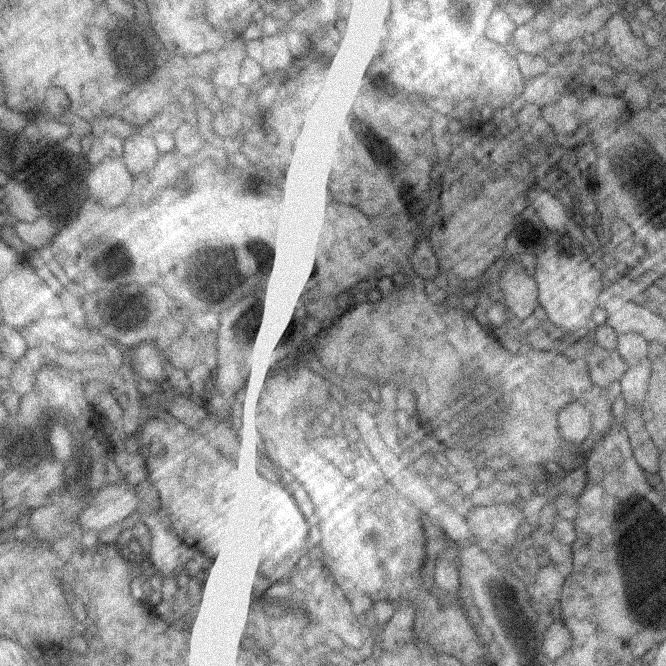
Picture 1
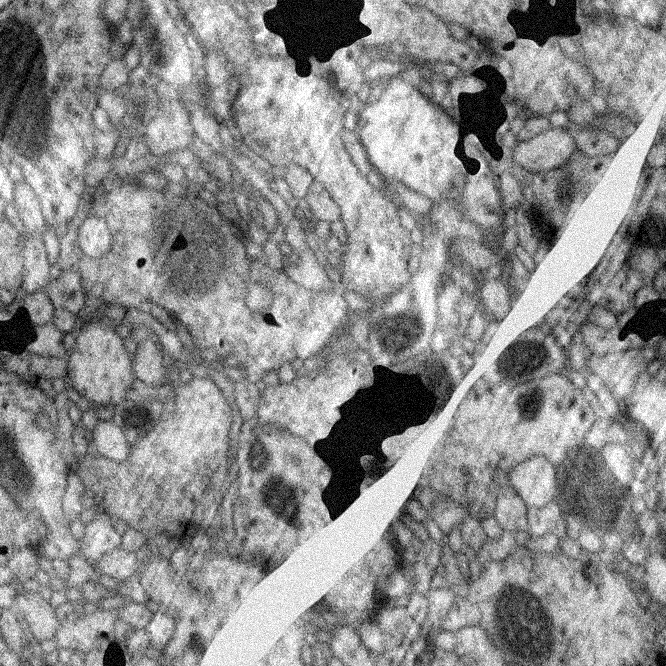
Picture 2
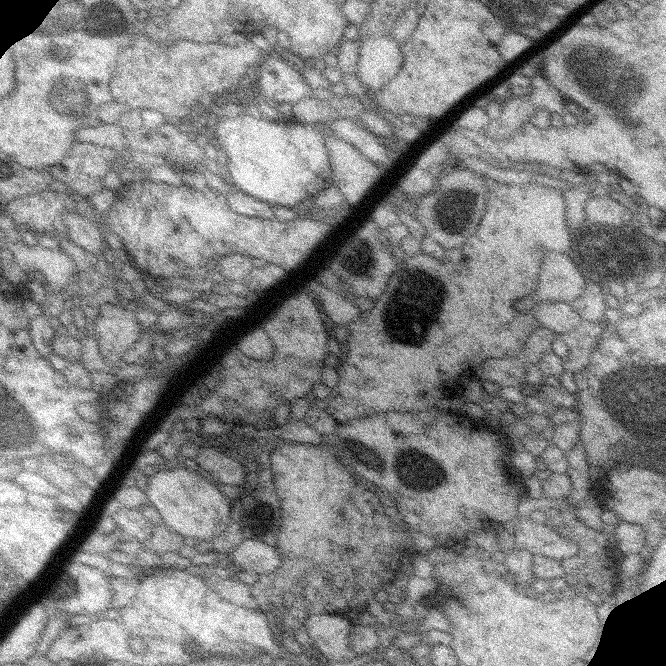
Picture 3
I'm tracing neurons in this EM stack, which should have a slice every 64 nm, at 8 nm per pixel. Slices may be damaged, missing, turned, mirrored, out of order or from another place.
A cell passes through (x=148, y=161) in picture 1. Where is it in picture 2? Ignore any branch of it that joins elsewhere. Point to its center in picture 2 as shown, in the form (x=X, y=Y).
(x=509, y=511)

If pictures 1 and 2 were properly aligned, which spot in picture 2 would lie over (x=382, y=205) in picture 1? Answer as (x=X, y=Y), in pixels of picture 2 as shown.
(x=290, y=454)

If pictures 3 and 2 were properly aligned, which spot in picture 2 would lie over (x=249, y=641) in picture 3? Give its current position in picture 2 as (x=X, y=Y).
(x=38, y=487)

